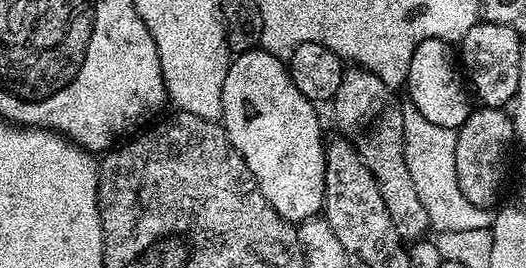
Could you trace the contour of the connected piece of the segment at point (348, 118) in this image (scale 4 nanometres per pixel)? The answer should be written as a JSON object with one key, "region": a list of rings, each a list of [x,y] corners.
{"region":[[[349,67],[344,70],[331,108],[337,120],[336,132],[351,142],[359,159],[363,159],[367,171],[371,171],[376,179],[379,195],[383,195],[383,203],[387,203],[387,215],[391,215],[391,223],[395,223],[395,231],[406,242],[412,243],[424,238],[431,228],[426,208],[419,201],[411,180],[411,171],[407,171],[401,101],[393,93],[396,92],[371,71]]]}

